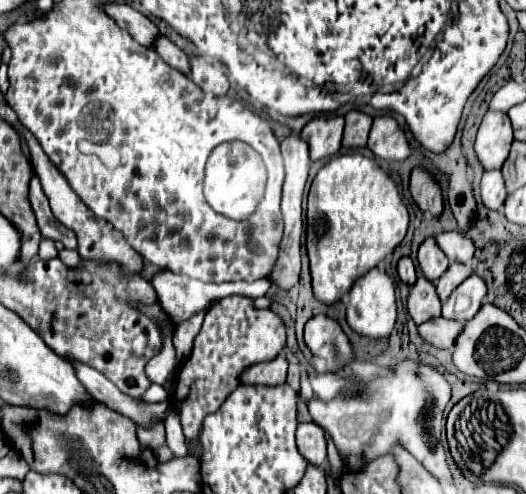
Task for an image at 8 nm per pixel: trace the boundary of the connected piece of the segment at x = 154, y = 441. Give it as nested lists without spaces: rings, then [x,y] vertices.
[[[163,423],[155,425],[155,429],[137,429],[137,439],[147,449],[157,449],[165,443],[165,427]]]

